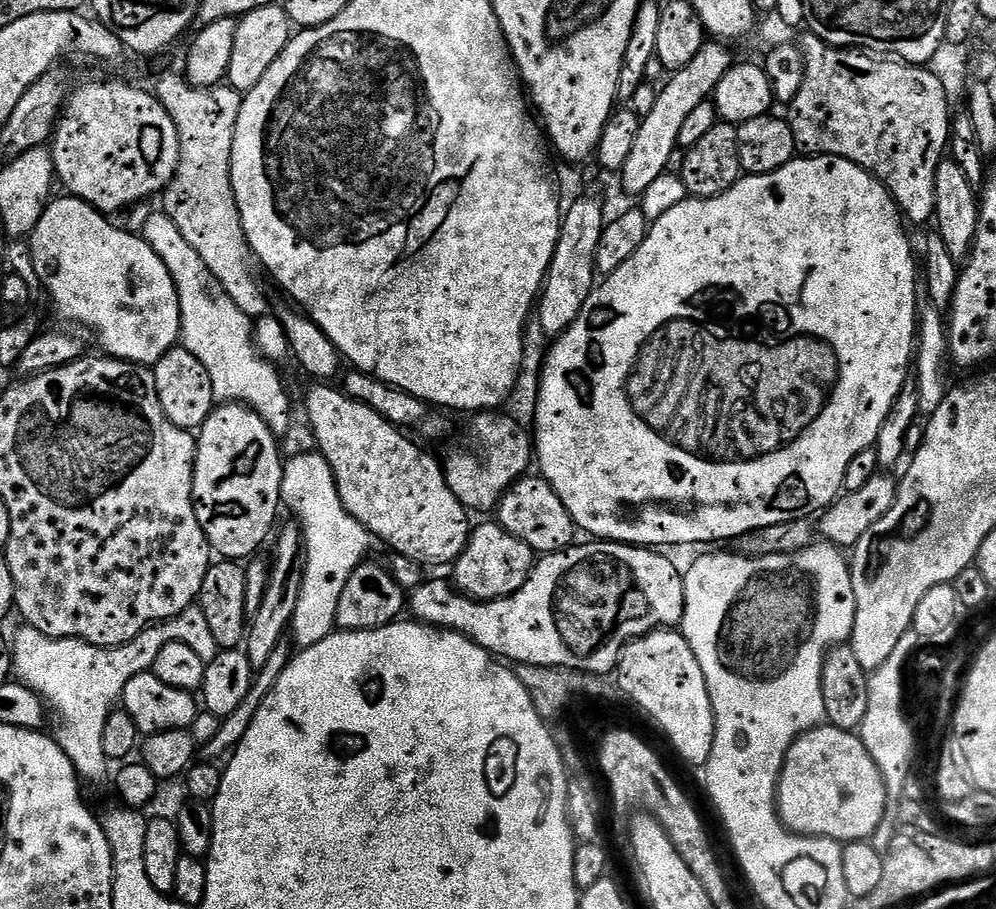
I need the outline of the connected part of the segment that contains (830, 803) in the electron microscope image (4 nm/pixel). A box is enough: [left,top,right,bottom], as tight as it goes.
[776,726,887,842]

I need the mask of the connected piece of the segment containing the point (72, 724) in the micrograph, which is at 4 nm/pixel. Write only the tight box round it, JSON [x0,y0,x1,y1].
[10,606,218,784]

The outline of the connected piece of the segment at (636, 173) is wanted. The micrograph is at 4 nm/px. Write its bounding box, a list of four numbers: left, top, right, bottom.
[618,42,734,198]

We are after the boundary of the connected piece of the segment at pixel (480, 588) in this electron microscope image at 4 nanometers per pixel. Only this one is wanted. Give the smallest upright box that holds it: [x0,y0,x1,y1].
[451,522,538,600]

